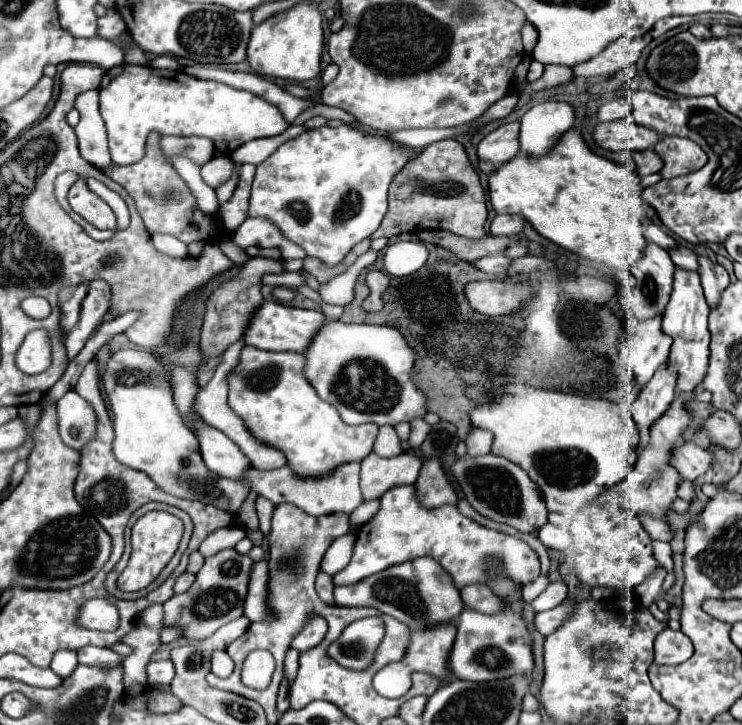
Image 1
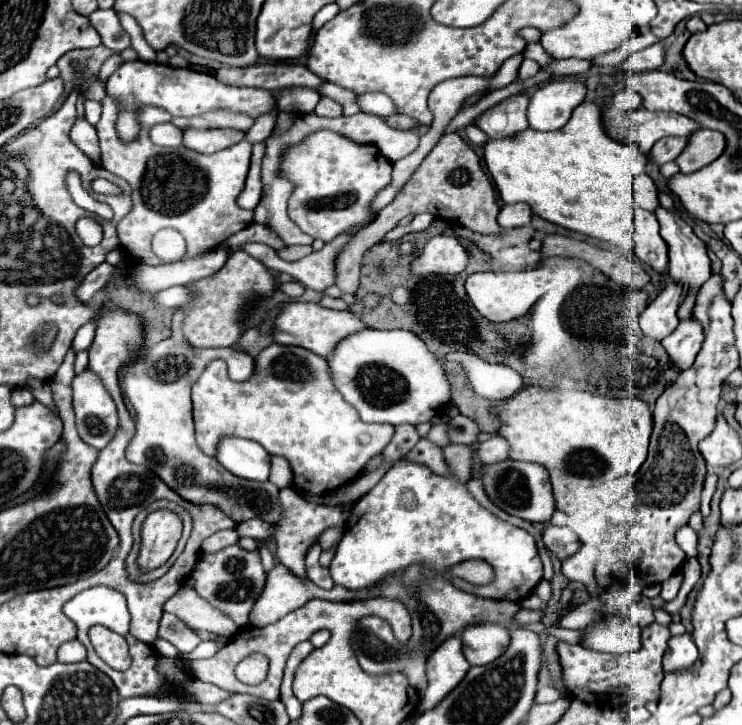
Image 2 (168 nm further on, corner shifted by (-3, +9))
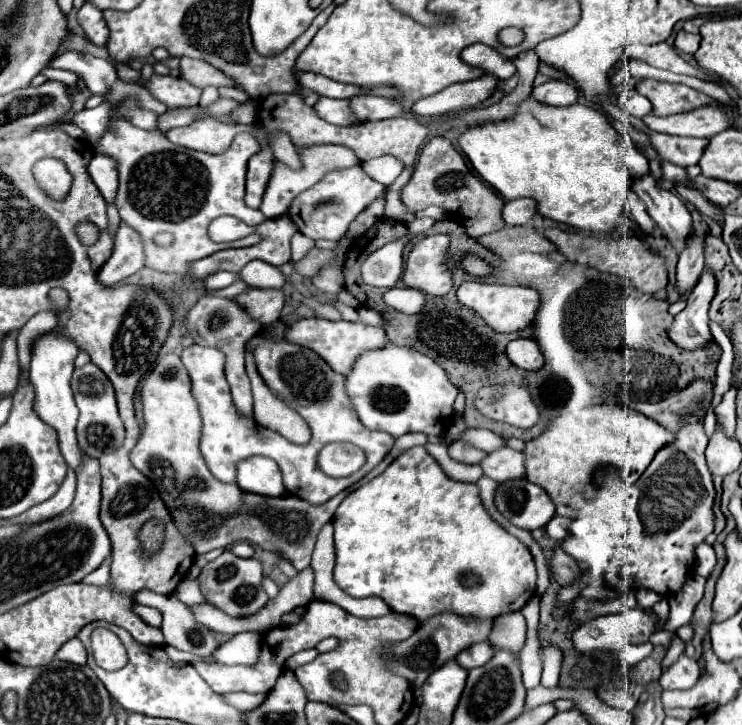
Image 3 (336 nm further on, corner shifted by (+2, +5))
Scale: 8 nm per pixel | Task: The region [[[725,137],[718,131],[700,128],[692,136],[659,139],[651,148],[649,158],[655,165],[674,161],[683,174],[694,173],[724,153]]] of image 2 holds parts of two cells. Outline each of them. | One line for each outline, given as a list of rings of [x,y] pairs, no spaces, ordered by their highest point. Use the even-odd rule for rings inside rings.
[[[700,128],[688,136],[688,146],[685,146],[674,163],[681,173],[694,173],[716,161],[724,153],[725,145],[725,137],[721,132]]]
[[[688,136],[665,137],[653,145],[649,158],[655,165],[664,165],[676,160],[685,146],[688,146]]]

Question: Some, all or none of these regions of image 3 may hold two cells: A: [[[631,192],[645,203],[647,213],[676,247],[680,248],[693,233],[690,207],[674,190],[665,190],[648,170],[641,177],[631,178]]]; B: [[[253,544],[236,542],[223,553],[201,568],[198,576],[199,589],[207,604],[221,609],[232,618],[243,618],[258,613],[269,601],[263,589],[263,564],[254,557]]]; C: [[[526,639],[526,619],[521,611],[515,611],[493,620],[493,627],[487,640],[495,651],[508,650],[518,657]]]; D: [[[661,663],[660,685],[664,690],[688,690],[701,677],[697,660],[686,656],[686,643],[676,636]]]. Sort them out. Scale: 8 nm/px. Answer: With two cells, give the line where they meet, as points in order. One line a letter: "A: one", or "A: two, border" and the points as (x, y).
A: one
B: two, border (230, 549), (240, 557), (253, 556)
C: one
D: two, border (684, 654), (680, 655), (661, 673)

